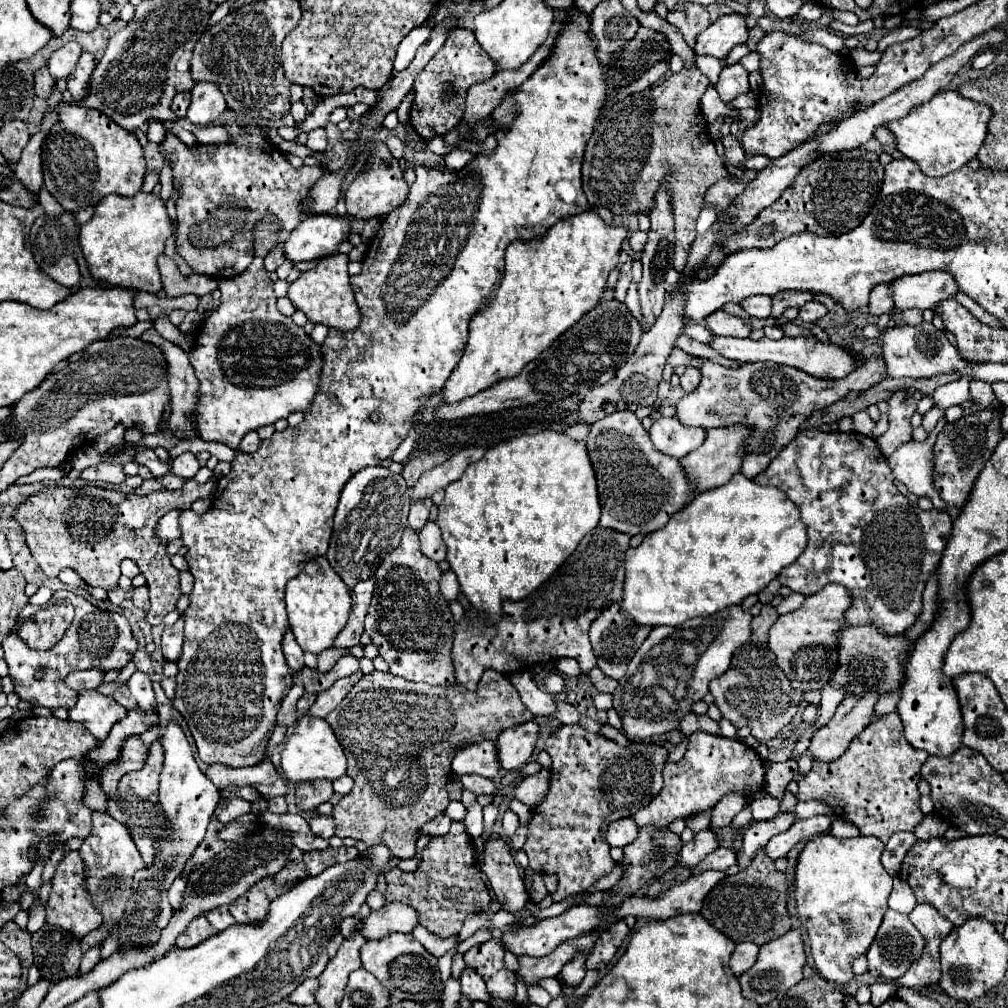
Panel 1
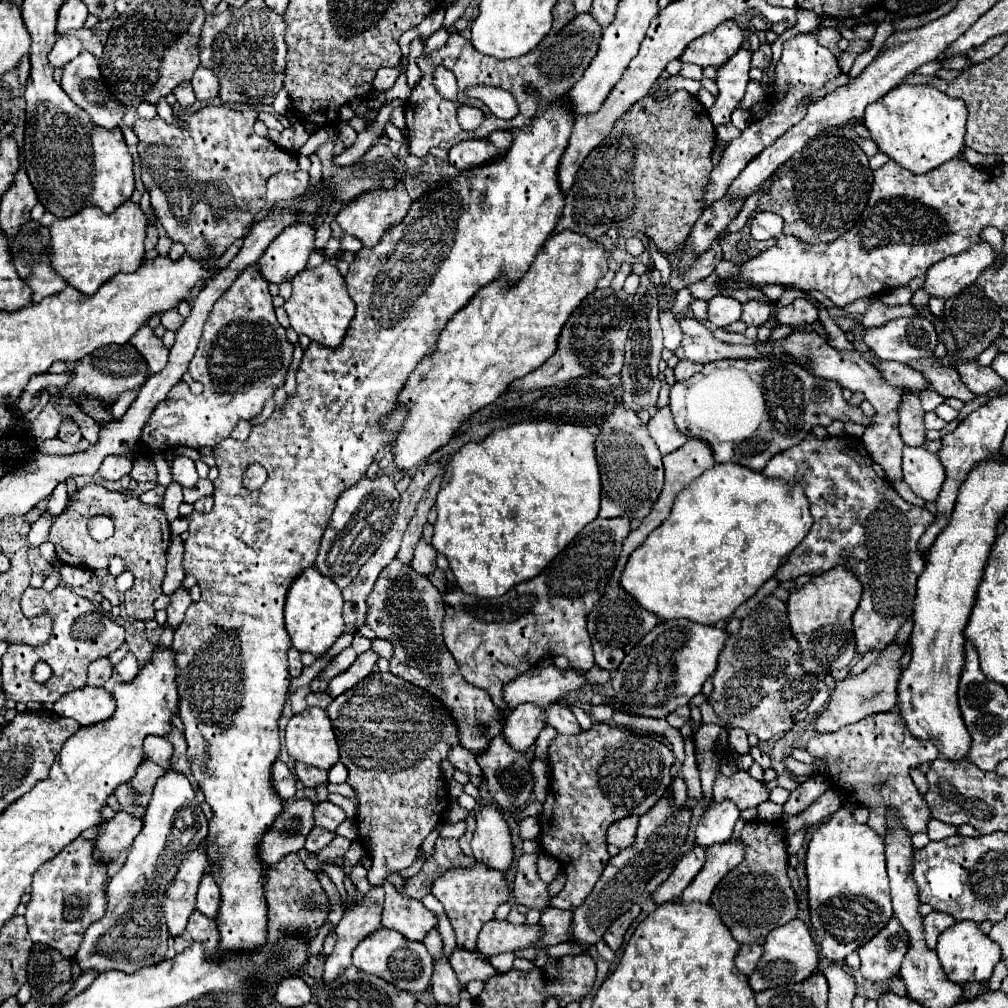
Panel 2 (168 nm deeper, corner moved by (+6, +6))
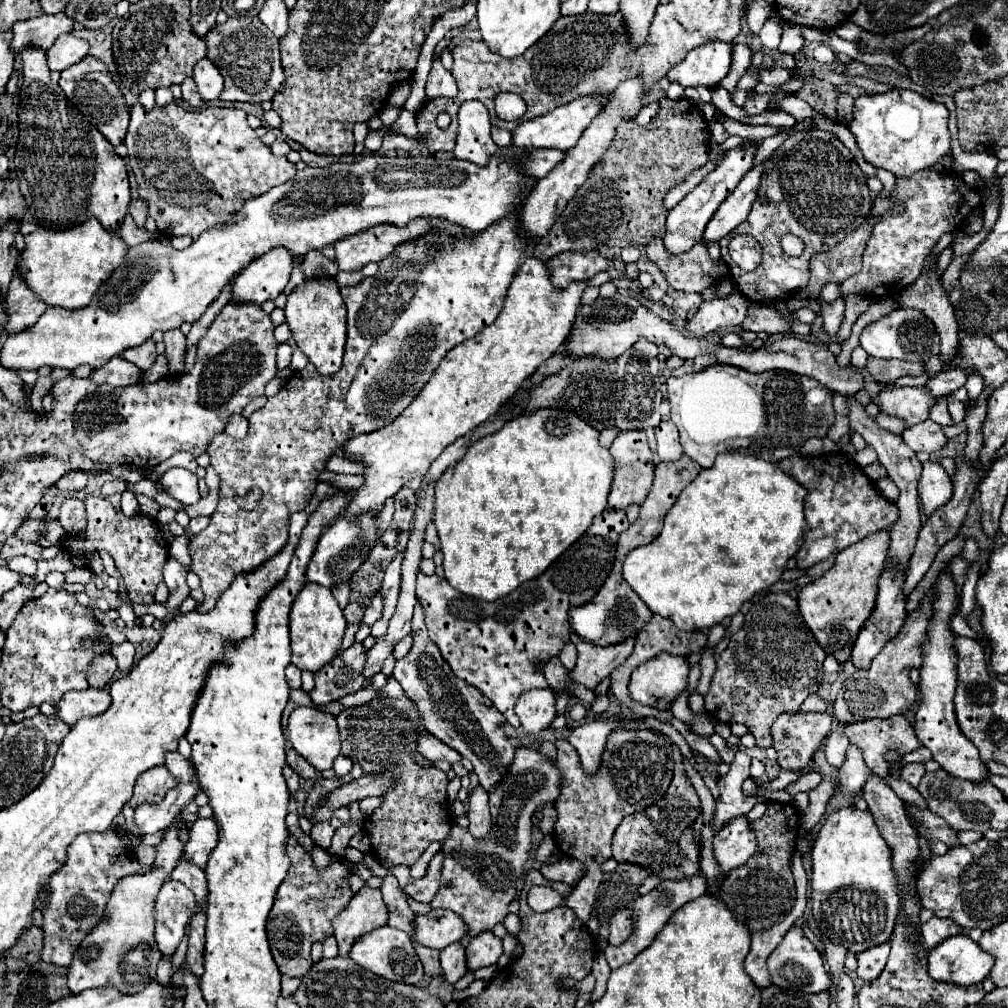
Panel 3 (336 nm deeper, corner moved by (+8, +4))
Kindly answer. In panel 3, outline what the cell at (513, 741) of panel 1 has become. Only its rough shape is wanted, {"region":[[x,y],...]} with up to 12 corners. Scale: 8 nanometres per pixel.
{"region":[[551,688],[523,692],[515,704],[521,728],[537,734],[557,716]]}

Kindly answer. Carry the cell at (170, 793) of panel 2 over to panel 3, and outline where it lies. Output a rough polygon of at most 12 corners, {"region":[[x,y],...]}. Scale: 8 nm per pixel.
{"region":[[165,830],[153,872],[127,876],[79,944],[71,994],[137,994],[155,978],[153,904],[183,852]]}

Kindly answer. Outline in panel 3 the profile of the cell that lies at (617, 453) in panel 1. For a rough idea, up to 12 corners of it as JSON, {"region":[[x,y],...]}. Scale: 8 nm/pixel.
{"region":[[643,430],[619,432],[609,448],[615,480],[607,508],[643,504],[653,452]]}

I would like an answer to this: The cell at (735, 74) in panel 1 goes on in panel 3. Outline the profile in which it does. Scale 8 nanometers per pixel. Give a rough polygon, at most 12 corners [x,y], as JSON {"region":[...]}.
{"region":[[735,44],[731,70],[721,86],[733,94],[737,82],[751,66],[747,44]]}

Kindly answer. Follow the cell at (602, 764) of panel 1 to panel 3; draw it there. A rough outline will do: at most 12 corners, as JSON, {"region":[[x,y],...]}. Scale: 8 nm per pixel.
{"region":[[615,730],[595,776],[567,740],[557,846],[587,866],[565,906],[587,922],[625,816],[663,798],[673,744]]}

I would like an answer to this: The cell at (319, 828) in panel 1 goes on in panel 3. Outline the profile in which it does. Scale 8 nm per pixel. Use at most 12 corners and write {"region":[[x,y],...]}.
{"region":[[341,806],[333,812],[329,824],[339,828],[351,820],[349,808]]}

